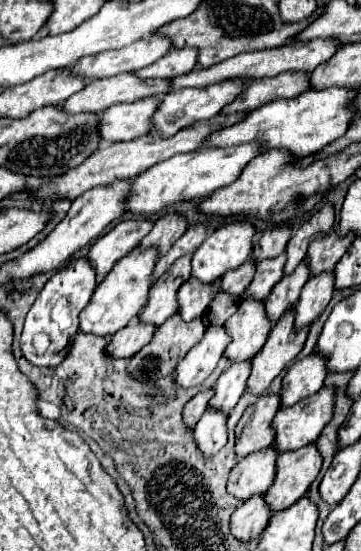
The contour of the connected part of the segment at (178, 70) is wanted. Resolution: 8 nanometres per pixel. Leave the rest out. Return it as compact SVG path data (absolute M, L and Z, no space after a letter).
M183 48L183 50L171 50L157 62L141 68L135 72L139 78L173 78L179 74L189 72L195 66L197 50L195 48Z

